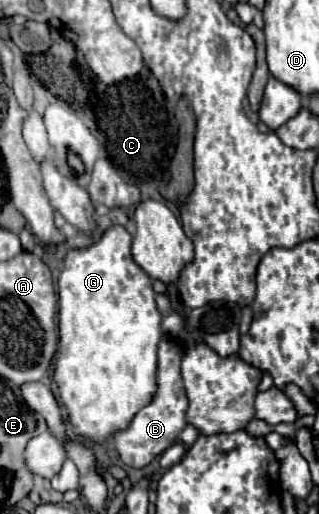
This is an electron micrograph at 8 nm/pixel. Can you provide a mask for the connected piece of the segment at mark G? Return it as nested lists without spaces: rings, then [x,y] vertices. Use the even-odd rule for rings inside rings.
[[[111,226],[99,242],[91,244],[85,250],[69,250],[65,256],[65,270],[59,274],[59,348],[55,354],[55,370],[53,370],[53,380],[57,382],[59,388],[59,396],[61,402],[67,410],[69,422],[73,426],[73,432],[81,438],[89,438],[97,444],[105,442],[109,436],[115,434],[115,430],[125,430],[127,422],[131,422],[131,418],[135,418],[135,414],[147,406],[147,402],[151,402],[151,398],[155,396],[155,370],[157,370],[157,346],[161,340],[161,314],[157,310],[155,304],[155,290],[151,286],[151,278],[147,276],[147,272],[135,264],[135,260],[131,258],[131,234],[123,228],[123,226]]]

